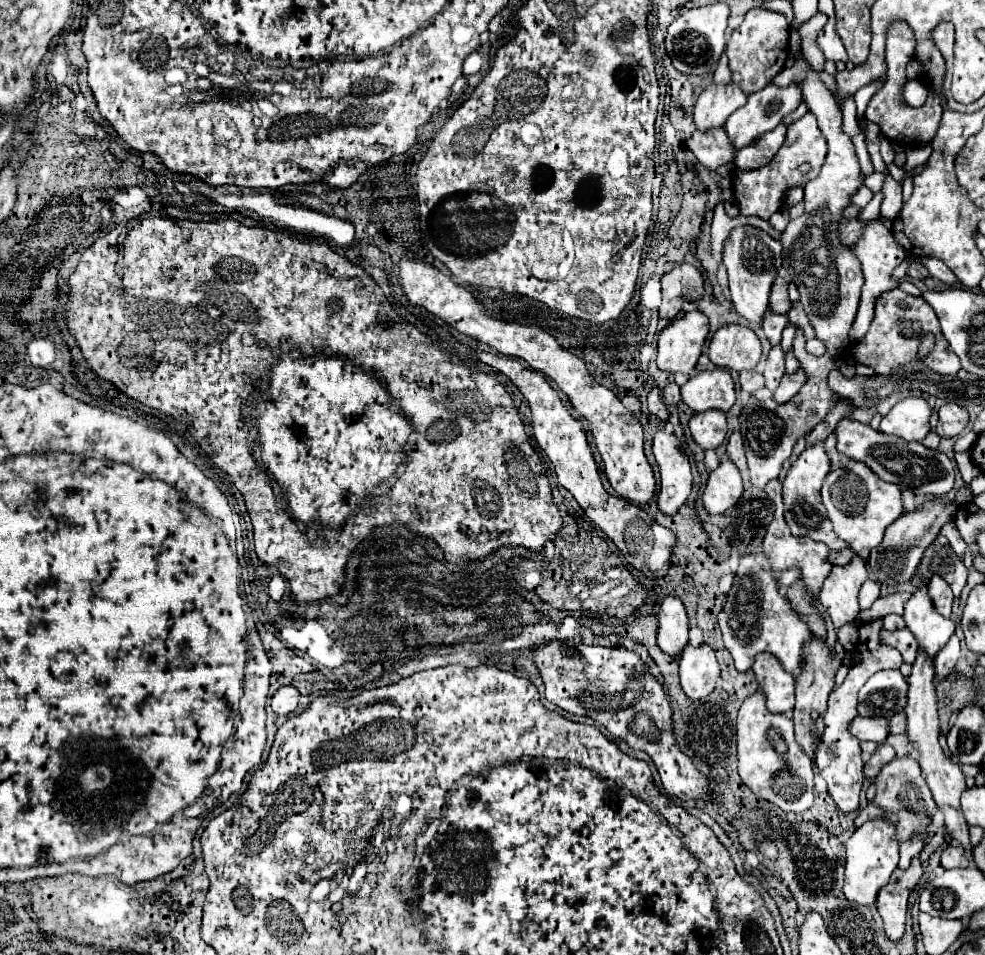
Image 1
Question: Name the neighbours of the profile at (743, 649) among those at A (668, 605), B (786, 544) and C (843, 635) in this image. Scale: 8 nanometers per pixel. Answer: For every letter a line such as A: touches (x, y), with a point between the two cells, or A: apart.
A: apart
B: touches (769, 562)
C: apart

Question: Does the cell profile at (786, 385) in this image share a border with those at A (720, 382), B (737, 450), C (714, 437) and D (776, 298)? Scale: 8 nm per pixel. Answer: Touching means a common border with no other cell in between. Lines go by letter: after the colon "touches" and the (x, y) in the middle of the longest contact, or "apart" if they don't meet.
A: apart
B: apart
C: apart
D: apart

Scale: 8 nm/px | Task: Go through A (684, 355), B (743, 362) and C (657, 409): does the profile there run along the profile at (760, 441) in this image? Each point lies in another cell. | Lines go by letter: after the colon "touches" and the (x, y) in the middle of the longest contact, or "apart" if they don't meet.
A: apart
B: apart
C: apart

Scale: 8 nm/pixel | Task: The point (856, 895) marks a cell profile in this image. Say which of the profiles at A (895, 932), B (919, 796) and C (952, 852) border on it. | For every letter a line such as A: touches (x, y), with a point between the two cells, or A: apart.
A: touches (885, 885)
B: touches (895, 834)
C: apart

